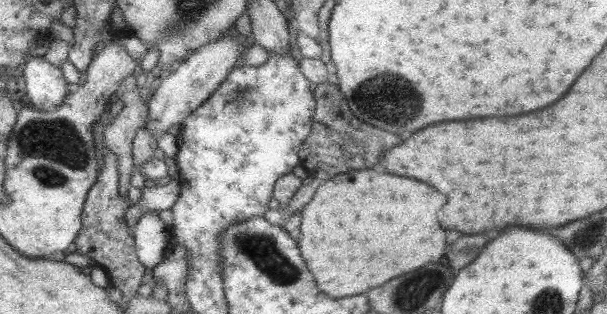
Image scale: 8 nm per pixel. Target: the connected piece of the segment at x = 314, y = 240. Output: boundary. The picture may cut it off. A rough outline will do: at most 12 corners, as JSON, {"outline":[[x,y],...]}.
{"outline":[[348,170],[301,211],[301,256],[331,298],[437,262],[447,198]]}

